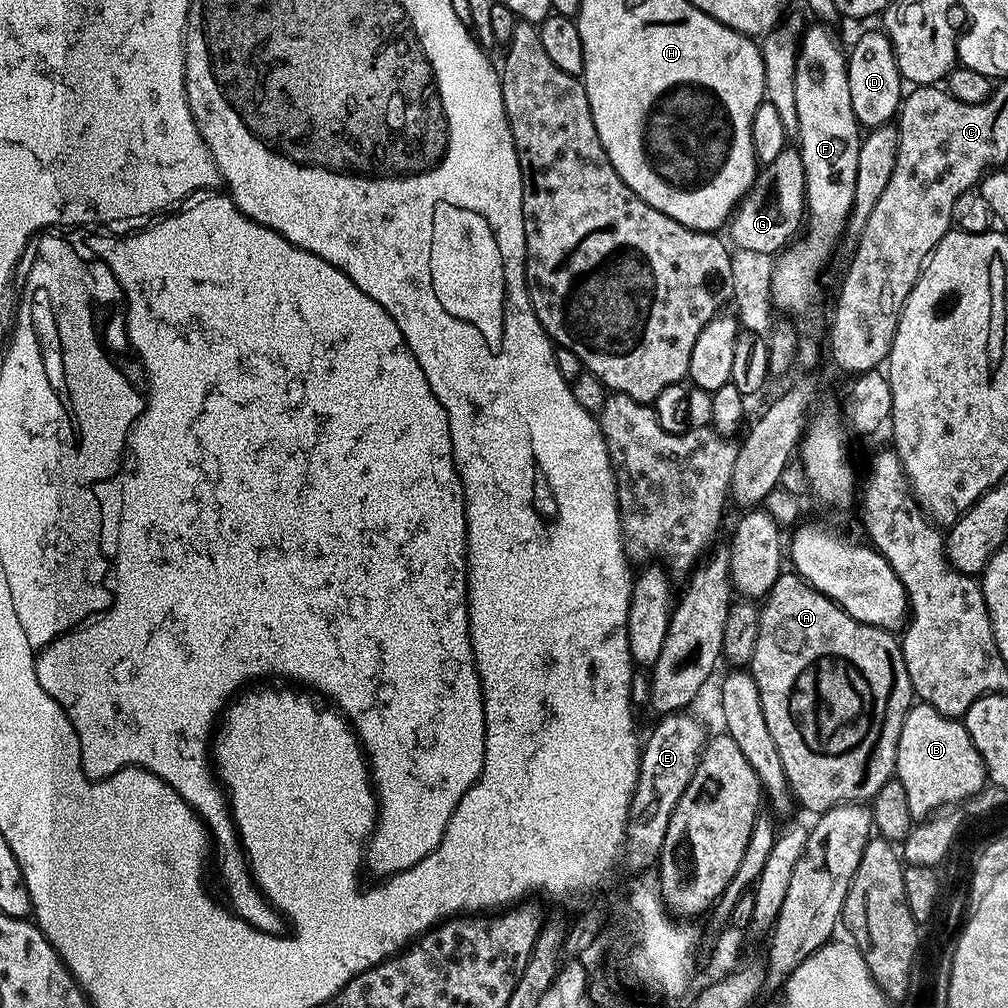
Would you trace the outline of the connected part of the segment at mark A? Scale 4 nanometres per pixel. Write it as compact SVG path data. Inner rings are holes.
M784 570L774 582L760 608L758 642L754 646L750 671L758 686L758 698L762 700L762 714L766 714L766 727L770 729L770 738L774 738L774 746L778 746L778 758L782 758L782 770L786 770L788 786L795 803L797 800L802 807L814 812L813 814L821 814L840 804L871 801L872 797L878 794L878 790L882 789L883 784L893 779L896 771L898 734L902 734L902 722L914 703L914 693L910 674L906 670L904 649L901 641L891 631L856 621L846 610L808 584L795 571Z

